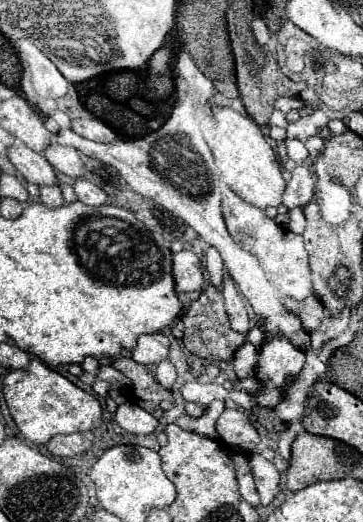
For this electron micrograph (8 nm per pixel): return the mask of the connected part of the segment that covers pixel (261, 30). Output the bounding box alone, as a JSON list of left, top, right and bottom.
[252,18,270,44]

